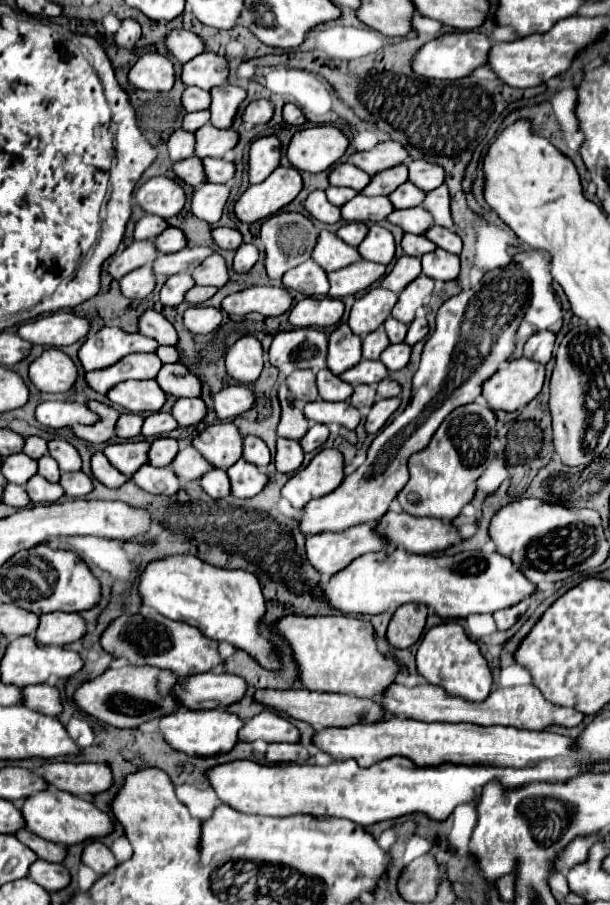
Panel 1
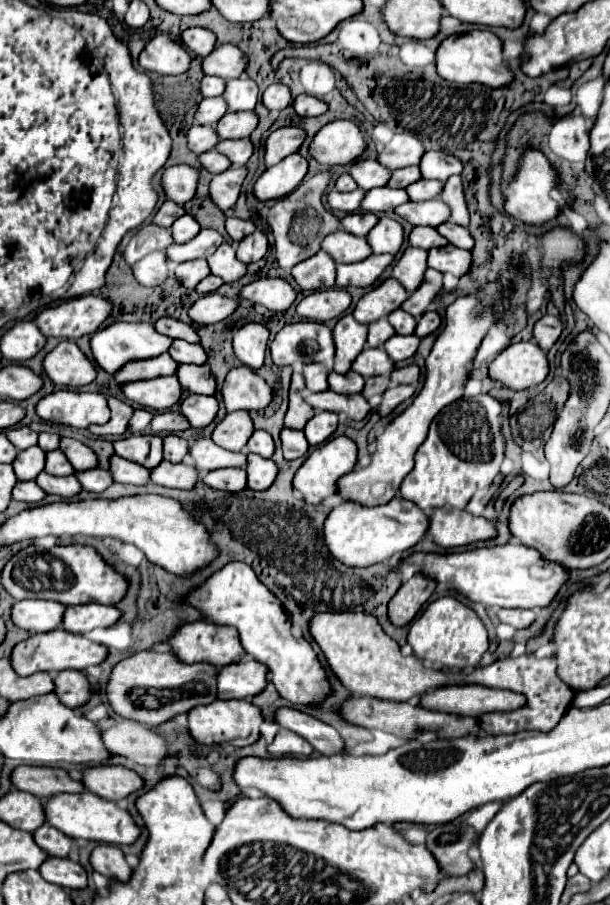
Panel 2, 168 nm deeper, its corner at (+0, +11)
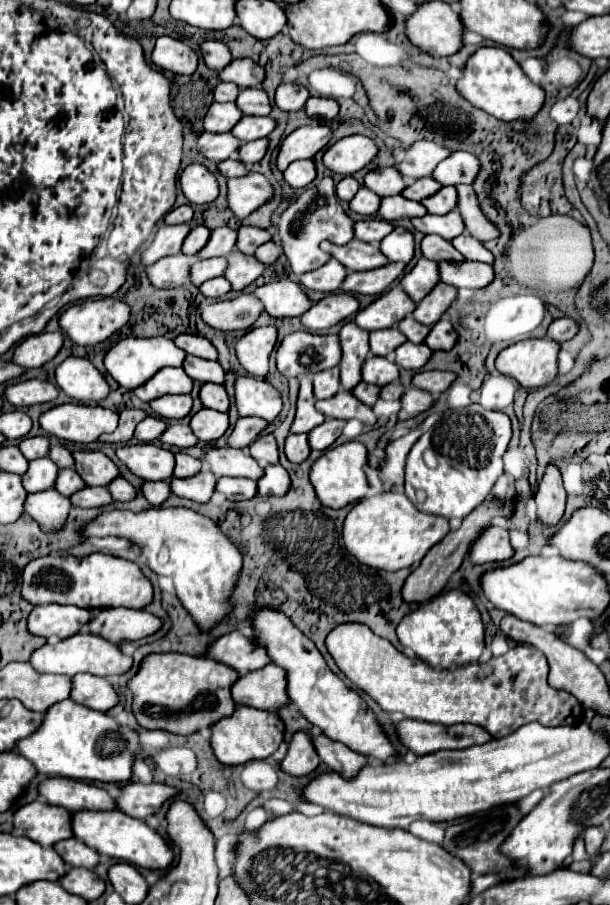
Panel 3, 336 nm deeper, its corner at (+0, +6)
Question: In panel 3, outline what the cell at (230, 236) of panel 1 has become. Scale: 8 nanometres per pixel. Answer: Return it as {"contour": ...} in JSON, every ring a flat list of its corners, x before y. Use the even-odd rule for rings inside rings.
{"contour":[[242,225,242,227,238,229,236,247,238,247,238,251,242,251,242,253,246,253,246,255,252,255,262,243,266,243,266,241,270,241,270,239,272,239,272,233,270,233,270,231]]}

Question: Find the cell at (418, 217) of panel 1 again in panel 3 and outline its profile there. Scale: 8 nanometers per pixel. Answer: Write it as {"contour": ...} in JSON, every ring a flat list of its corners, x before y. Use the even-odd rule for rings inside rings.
{"contour":[[454,209,448,215,424,215,424,217,416,217,412,219,412,225,422,231,424,235,434,233,444,237,446,241,452,241,454,237,464,233,464,221,460,217,460,213]]}

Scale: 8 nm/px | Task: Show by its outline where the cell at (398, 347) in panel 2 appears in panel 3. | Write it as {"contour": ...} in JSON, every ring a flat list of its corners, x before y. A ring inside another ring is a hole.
{"contour":[[406,341,404,345,400,345,396,349,396,365,402,369,412,369,412,371,420,371,428,359,432,357,432,349,424,343,410,343]]}

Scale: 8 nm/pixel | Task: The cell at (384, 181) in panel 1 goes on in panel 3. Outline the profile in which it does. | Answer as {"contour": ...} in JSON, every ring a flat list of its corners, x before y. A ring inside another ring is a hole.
{"contour":[[424,177,424,179,418,179,414,181,412,185,408,185,404,189,404,197,406,199,414,199,414,201,422,201,426,197,432,197,434,193,438,193,442,189,442,185,438,185,438,181,434,181,432,177]]}

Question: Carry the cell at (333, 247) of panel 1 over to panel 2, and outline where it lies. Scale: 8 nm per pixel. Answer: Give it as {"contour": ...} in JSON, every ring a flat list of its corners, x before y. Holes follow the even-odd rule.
{"contour":[[342,228,328,234,322,240,322,250,328,252,336,264,360,262,372,254,372,248,368,246,366,238,358,238,358,236,346,232]]}

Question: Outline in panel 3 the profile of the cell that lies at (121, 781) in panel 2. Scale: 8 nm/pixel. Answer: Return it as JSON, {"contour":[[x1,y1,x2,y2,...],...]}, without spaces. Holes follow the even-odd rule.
{"contour":[[128,783,116,799,118,809,136,819,146,819,160,811,160,807,178,797,178,789,164,783]]}

